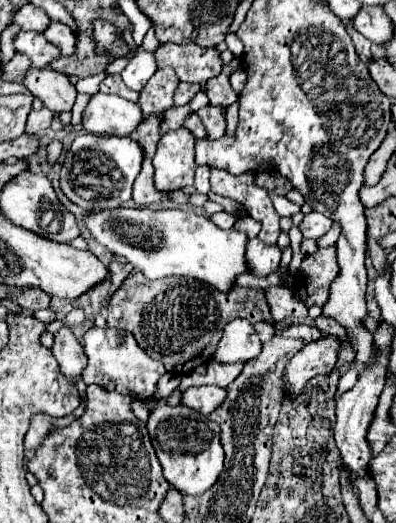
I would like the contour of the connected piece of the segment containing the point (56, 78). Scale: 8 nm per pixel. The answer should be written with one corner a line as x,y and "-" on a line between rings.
30,67
22,79
22,85
54,113
70,111
76,99
76,87
70,85
68,77
50,67

